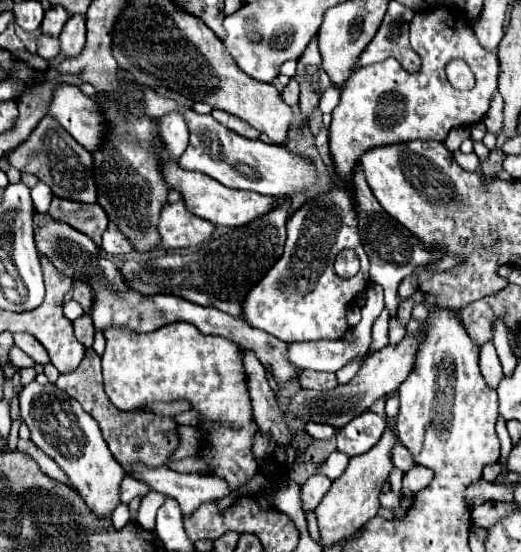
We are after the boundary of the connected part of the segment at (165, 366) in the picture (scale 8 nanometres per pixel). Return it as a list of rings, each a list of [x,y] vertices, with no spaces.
[[[171,323],[169,327],[161,327],[159,331],[141,333],[141,335],[129,329],[111,327],[109,331],[105,331],[105,339],[107,339],[107,347],[101,357],[105,393],[117,409],[135,411],[155,401],[187,399],[195,405],[195,409],[203,417],[199,429],[205,429],[209,439],[201,457],[209,461],[213,473],[225,477],[231,489],[241,489],[259,471],[259,461],[251,455],[251,439],[259,427],[253,419],[253,409],[251,409],[245,371],[243,371],[242,349],[239,345],[223,337],[201,335],[197,327],[193,327],[191,323]]]

